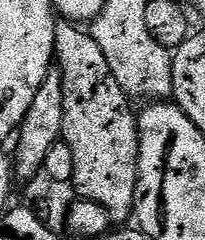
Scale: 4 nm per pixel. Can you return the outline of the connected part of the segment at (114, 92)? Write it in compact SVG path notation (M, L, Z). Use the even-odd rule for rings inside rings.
M69 20L59 21L54 37L54 57L57 69L62 71L64 88L64 120L62 121L61 141L72 148L74 165L73 189L78 189L79 199L95 202L108 212L111 223L126 224L131 221L134 212L134 197L138 183L138 120L133 110L131 99L127 97L116 77L112 74L104 53L90 32L81 25Z

